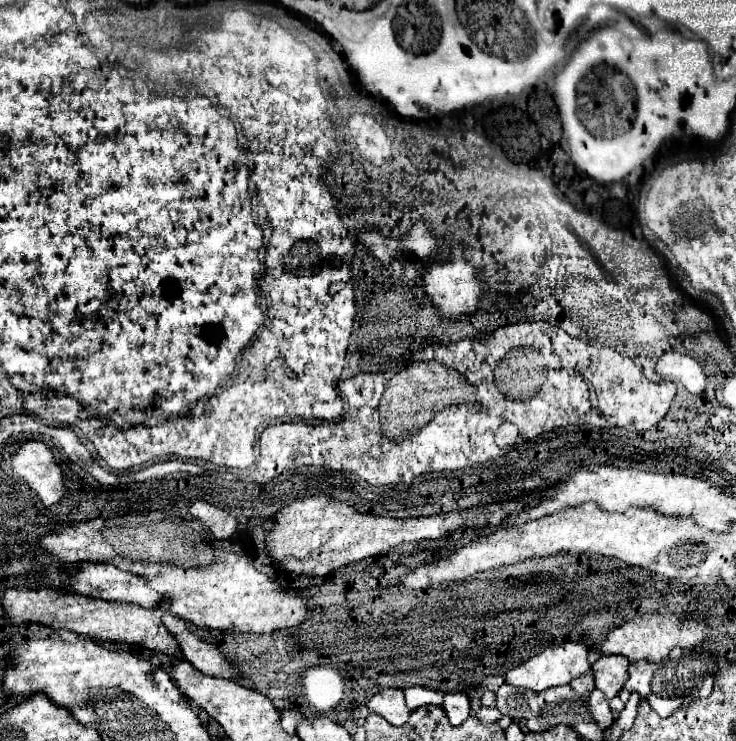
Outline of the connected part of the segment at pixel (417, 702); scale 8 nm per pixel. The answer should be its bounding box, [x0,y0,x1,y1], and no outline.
[405,688,443,712]

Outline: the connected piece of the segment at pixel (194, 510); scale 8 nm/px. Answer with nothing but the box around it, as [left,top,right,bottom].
[189,502,237,540]

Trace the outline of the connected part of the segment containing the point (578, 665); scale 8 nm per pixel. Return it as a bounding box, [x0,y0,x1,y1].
[505,642,591,692]

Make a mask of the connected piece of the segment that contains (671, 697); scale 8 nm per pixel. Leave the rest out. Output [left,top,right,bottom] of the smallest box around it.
[625,646,719,718]

